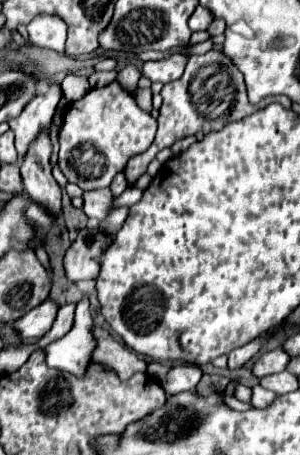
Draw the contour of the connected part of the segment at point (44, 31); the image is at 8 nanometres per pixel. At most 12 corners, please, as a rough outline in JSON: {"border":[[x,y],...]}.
{"border":[[37,16],[29,22],[29,42],[65,50],[67,26],[61,18]]}

